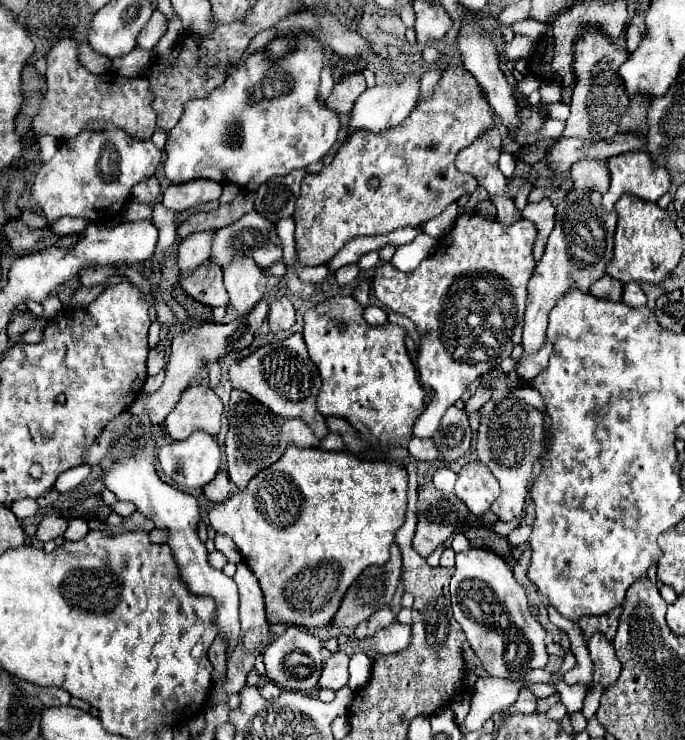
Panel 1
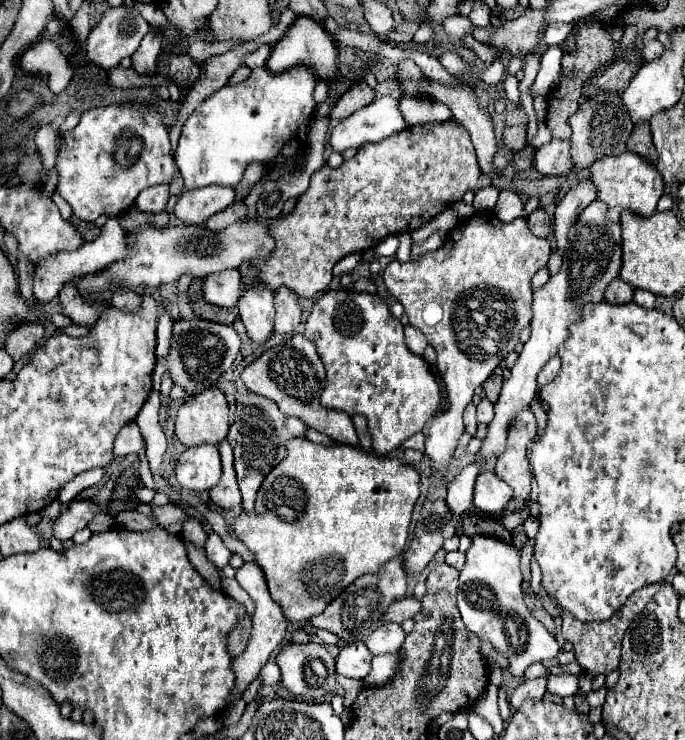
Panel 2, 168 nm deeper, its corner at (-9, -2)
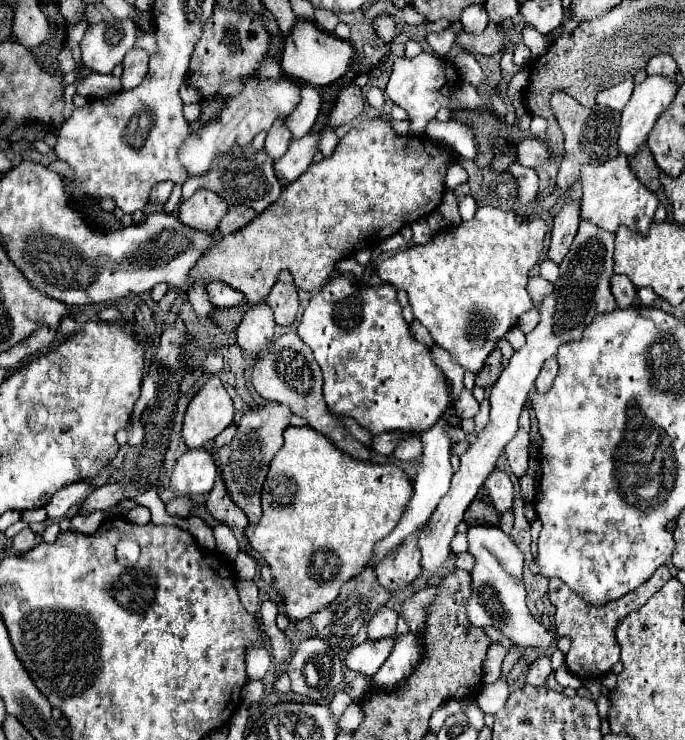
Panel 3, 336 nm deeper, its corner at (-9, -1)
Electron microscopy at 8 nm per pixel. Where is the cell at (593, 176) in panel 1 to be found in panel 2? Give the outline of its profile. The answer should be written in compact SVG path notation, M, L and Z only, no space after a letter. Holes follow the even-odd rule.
M591 178L579 180L579 184L575 188L571 188L565 198L557 204L555 210L555 240L557 240L557 250L563 252L563 248L567 246L567 232L569 226L577 220L577 216L581 214L581 210L585 206L589 206L593 200L597 200L597 188L593 184Z

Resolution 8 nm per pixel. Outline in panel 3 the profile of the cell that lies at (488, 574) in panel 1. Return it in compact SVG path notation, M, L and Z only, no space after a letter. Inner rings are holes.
M473 525L467 531L469 553L475 557L473 577L473 595L467 605L469 623L475 627L495 627L505 637L509 637L517 647L535 647L547 651L555 643L555 635L547 631L535 617L529 613L525 603L525 587L521 579L523 553L511 541L507 533L493 525Z

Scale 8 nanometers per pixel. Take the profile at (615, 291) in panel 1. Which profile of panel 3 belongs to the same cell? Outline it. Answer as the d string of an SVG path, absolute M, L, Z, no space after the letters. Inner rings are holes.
M613 275L611 277L611 291L617 299L617 307L629 307L637 299L637 289L625 275Z

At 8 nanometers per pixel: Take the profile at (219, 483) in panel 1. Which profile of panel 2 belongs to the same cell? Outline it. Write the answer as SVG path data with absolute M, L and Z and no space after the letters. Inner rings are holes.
M223 440L219 444L219 452L223 462L223 476L219 484L209 492L209 496L219 508L235 508L241 504L241 492L239 492L235 468L233 468L233 448L229 446L227 440Z

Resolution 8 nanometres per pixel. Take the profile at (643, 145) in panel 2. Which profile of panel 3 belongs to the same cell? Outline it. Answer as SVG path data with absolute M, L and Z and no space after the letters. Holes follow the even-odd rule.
M647 145L639 151L637 159L631 159L629 165L631 165L631 171L635 173L635 177L637 177L649 191L657 193L657 191L661 189L661 183L659 183L659 179L657 179L659 169L657 169L655 159L653 159L651 151L647 149Z

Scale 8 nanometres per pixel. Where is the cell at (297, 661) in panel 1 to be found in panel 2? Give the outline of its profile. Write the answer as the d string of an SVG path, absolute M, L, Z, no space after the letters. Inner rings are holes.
M317 643L287 644L277 654L277 666L281 668L281 682L285 688L301 700L307 702L327 702L339 688L335 680L335 658L327 652L327 648L317 648Z

